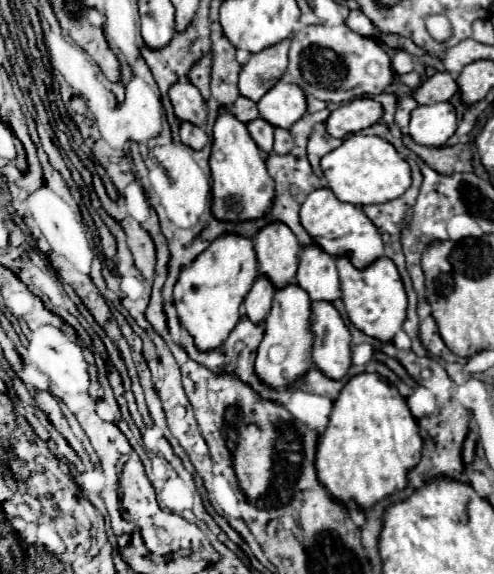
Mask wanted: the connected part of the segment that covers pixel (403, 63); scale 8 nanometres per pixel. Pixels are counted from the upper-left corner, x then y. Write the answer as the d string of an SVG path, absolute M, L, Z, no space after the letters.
M397 49L395 57L393 57L393 71L397 75L405 75L405 73L411 73L413 69L415 69L415 65L413 65L411 55L405 49Z

